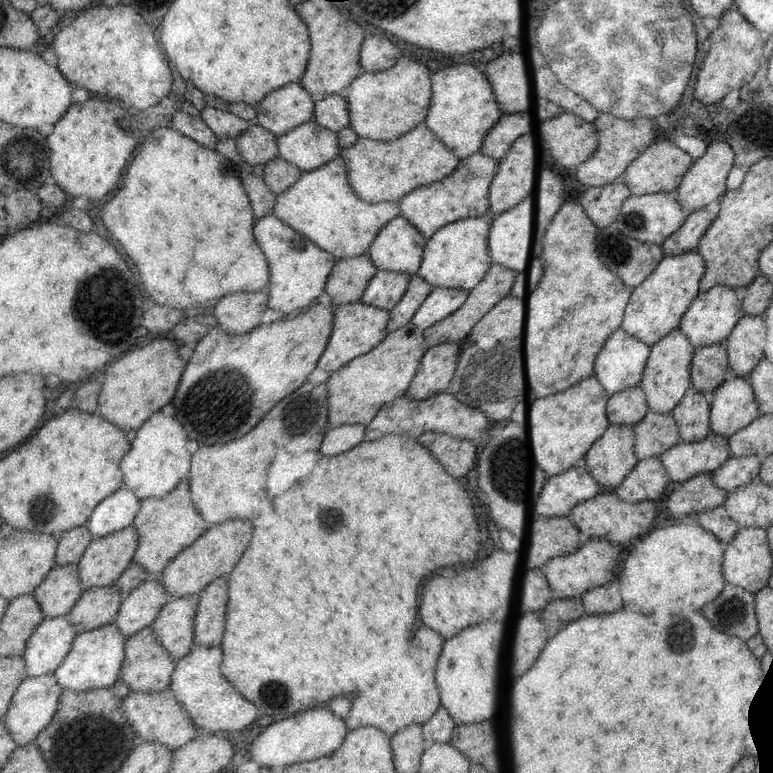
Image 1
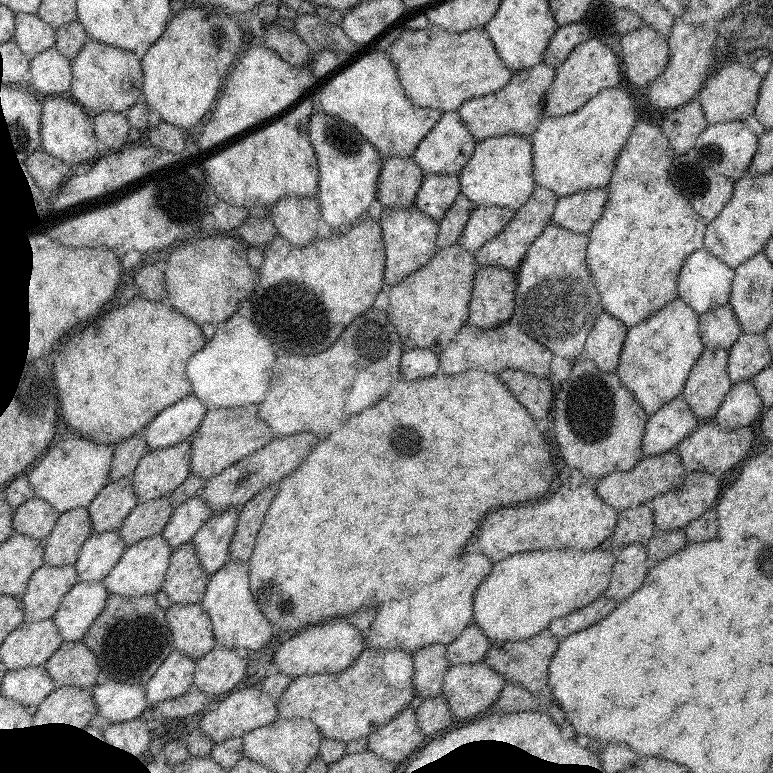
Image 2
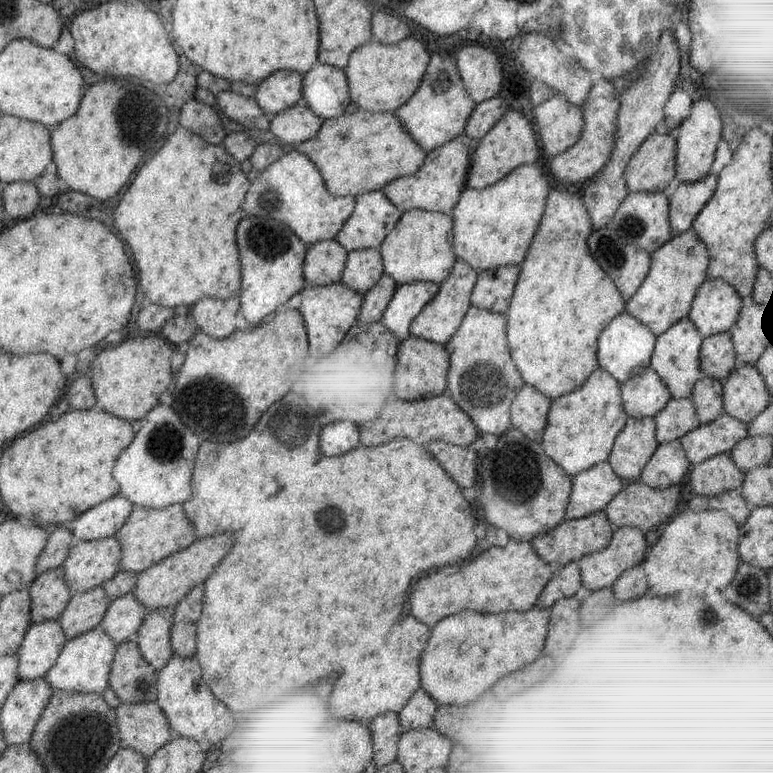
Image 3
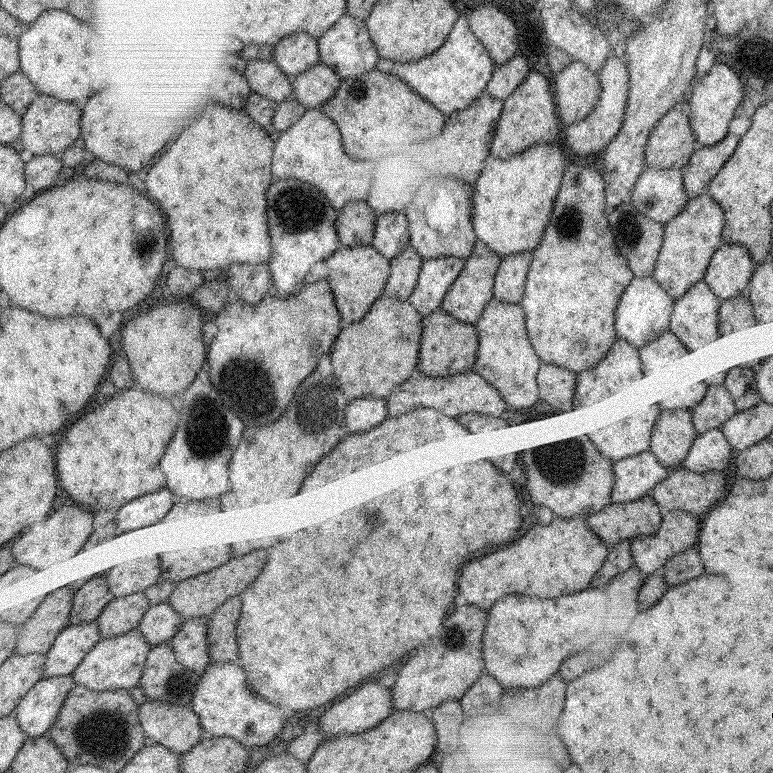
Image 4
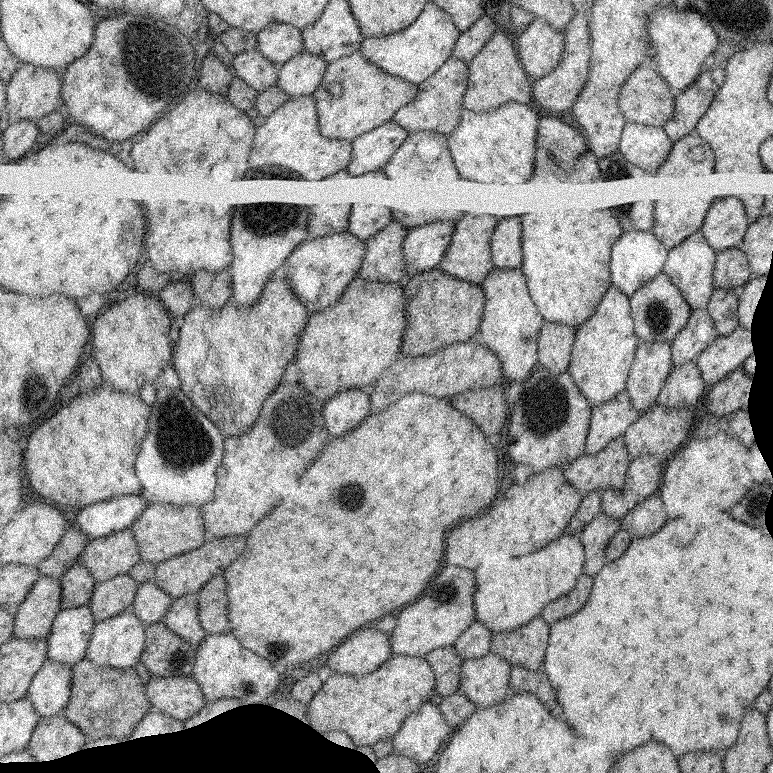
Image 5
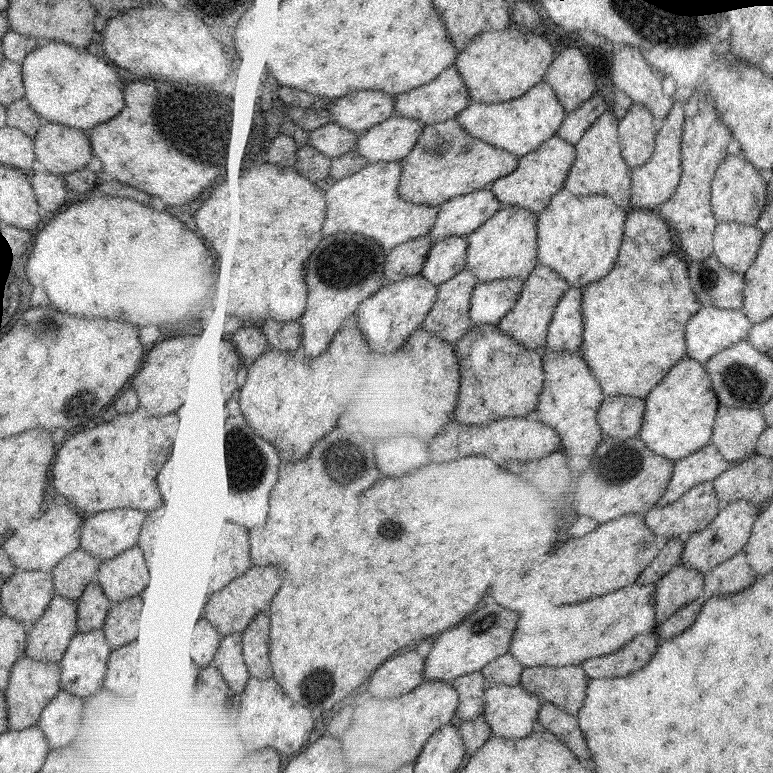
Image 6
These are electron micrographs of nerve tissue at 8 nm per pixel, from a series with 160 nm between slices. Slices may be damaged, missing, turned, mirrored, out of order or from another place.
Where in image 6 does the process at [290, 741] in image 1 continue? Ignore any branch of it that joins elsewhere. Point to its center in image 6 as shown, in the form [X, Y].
[401, 674]

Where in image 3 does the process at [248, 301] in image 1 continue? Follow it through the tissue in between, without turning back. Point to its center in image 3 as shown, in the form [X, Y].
[216, 317]

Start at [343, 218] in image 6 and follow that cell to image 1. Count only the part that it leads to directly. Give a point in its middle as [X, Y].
[325, 209]

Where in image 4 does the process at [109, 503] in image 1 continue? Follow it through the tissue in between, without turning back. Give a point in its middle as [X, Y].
[148, 512]

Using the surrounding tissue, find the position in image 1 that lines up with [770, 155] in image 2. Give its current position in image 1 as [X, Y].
[693, 225]

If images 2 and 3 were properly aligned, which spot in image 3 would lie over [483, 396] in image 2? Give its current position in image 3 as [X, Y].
[409, 466]

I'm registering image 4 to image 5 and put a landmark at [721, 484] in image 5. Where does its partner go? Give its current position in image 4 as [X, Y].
[763, 535]

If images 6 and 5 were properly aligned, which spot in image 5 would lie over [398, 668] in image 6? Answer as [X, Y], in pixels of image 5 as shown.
[369, 637]

